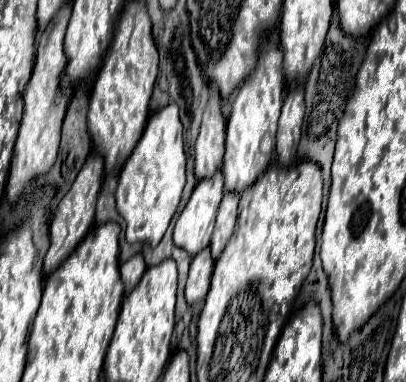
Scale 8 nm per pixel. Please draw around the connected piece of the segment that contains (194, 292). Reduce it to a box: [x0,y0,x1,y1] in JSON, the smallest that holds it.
[186,249,214,305]

